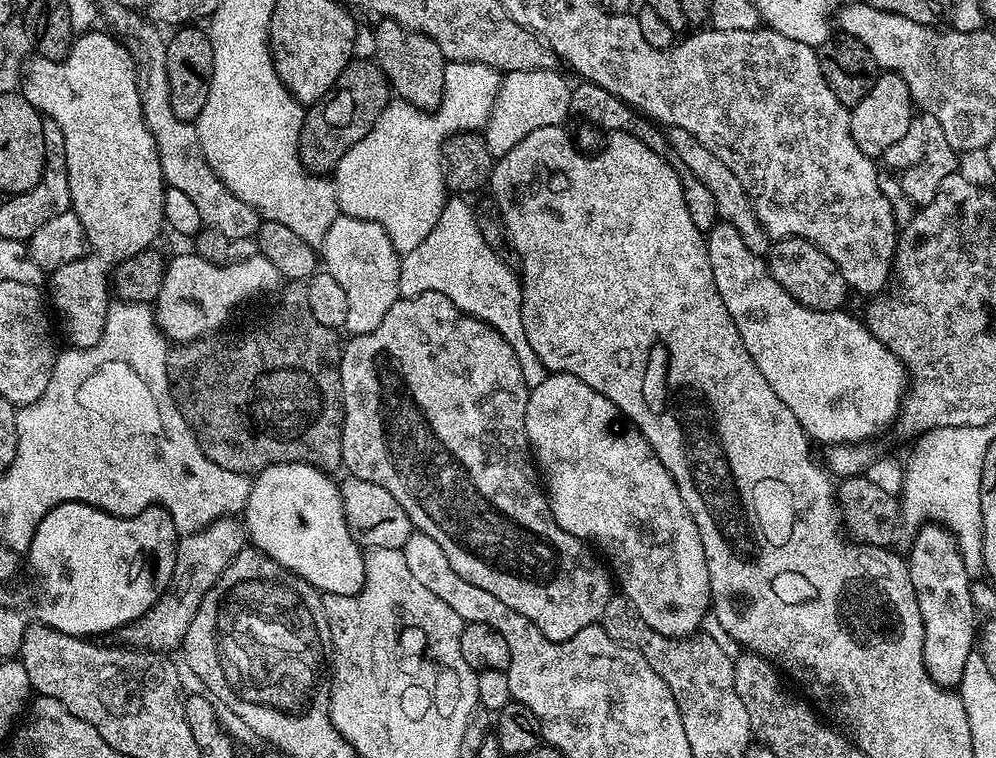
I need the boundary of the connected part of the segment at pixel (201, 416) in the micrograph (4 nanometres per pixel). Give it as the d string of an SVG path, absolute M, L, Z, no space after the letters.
M281 272L276 273L275 284L272 287L260 288L260 291L252 293L251 296L245 296L244 300L240 300L237 304L231 304L231 307L226 311L224 318L216 324L215 328L209 328L207 331L201 332L200 340L189 340L180 342L175 345L168 353L168 387L170 395L176 402L176 408L182 414L182 418L186 418L186 422L190 426L190 430L196 436L197 442L200 443L200 448L206 454L206 458L210 458L210 462L214 462L218 466L222 466L231 472L242 472L245 474L255 474L266 470L275 464L313 464L315 468L321 468L326 473L331 473L332 468L340 468L343 465L342 458L342 426L344 425L344 395L342 394L342 374L341 374L341 354L343 352L342 340L339 340L339 333L330 327L323 326L318 322L313 314L313 311L308 308L308 292L301 281L289 281L284 278Z

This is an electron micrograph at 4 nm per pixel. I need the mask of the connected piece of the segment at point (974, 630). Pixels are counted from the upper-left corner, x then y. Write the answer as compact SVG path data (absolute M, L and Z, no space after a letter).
M929 522L915 529L912 549L906 555L910 582L914 582L914 594L918 598L918 610L924 623L924 665L938 686L949 690L955 689L962 678L962 670L966 670L966 658L974 651L978 640L978 624L975 624L978 609L972 599L973 581L966 574L964 559L956 539L942 524Z

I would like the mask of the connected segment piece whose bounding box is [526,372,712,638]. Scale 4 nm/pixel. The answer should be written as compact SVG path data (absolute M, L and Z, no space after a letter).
M553 372L539 386L534 386L529 391L526 402L526 438L528 447L532 449L532 459L536 461L537 469L542 477L542 487L548 497L550 510L554 514L554 522L558 522L558 526L562 526L562 530L566 530L566 534L574 534L574 538L583 540L592 546L600 545L599 551L603 553L606 560L606 555L608 555L607 563L614 573L614 580L619 591L634 606L634 610L642 618L642 622L646 622L658 634L673 638L683 638L699 633L704 617L709 615L712 603L710 570L706 562L706 554L702 550L702 538L698 534L698 526L694 522L686 502L682 502L682 494L678 490L674 478L668 473L666 466L662 466L662 462L648 445L646 437L626 423L624 417L614 406L614 402L610 402L610 398L606 398L602 394L598 394L598 390L586 386L586 382L582 382L582 378L574 378L574 374L565 372Z

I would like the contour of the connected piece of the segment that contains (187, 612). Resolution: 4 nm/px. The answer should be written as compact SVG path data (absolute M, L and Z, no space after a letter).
M223 516L210 526L192 532L189 536L180 536L176 546L174 574L170 578L168 588L158 598L158 602L142 618L119 629L125 645L142 648L150 652L171 653L171 648L179 649L184 643L186 630L190 630L190 622L194 622L194 614L198 614L198 606L202 606L202 598L218 582L218 578L234 562L234 558L249 543L248 530L243 519L234 516Z

